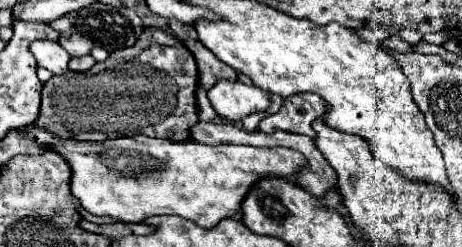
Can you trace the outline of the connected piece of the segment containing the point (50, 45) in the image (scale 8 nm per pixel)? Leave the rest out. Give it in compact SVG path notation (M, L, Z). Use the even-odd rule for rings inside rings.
M33 41L31 43L31 53L37 59L39 67L49 69L53 75L61 75L65 73L69 67L69 53L65 49L61 49L59 43L55 41Z

